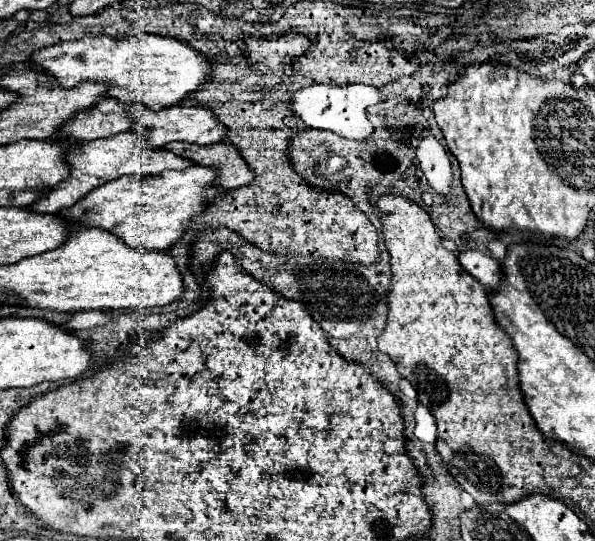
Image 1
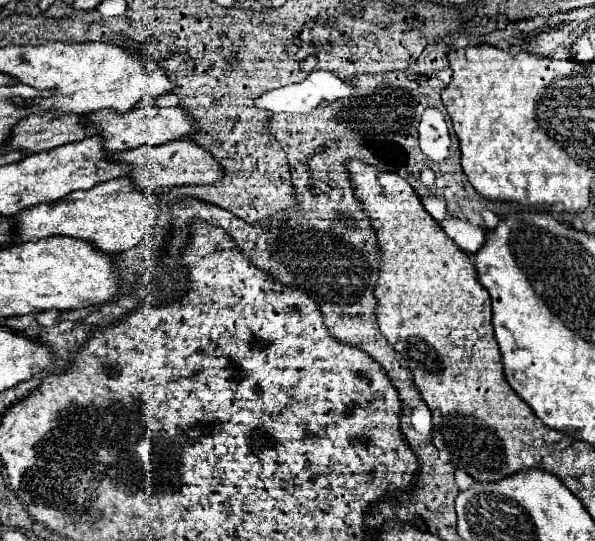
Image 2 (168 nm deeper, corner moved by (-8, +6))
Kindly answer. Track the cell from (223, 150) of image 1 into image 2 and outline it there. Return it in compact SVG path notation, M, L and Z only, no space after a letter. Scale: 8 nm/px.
M191 139L169 141L169 143L163 143L163 145L141 145L137 149L111 153L109 159L133 165L133 169L125 177L133 179L137 183L137 187L141 187L143 191L155 189L155 187L187 185L187 183L207 185L207 183L213 183L213 181L221 179L221 175L223 175L223 171L217 165L217 161L211 159L211 155L203 147L191 143Z

